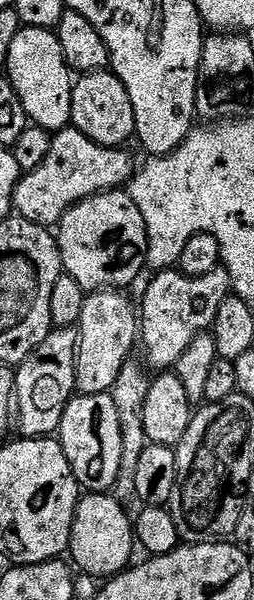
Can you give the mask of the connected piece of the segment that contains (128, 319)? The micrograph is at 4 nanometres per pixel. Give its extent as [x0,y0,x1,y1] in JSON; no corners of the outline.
[74,289,140,395]

